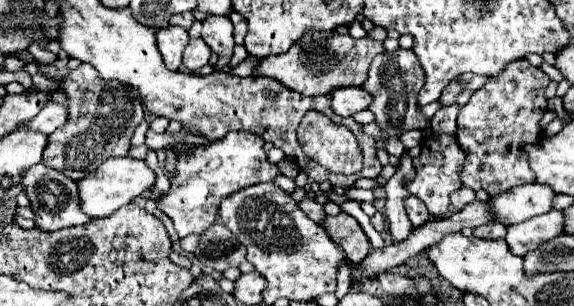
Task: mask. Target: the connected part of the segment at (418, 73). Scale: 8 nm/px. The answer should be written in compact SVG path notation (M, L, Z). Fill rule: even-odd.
M399 49L393 57L395 57L393 67L387 67L389 55L375 57L373 65L369 67L369 79L365 81L363 87L373 95L373 103L369 105L369 109L375 113L377 125L389 137L399 137L401 133L411 131L411 129L419 129L419 131L427 129L429 119L425 119L423 113L417 109L417 93L421 91L421 85L425 81L425 73L421 69L415 53Z

